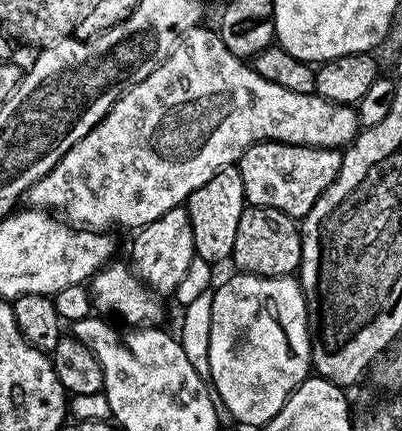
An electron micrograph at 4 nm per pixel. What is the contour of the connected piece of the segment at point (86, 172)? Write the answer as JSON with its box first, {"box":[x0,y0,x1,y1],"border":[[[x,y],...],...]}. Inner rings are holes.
{"box":[25,28,361,231],"border":[[[214,28],[191,29],[179,38],[175,50],[149,76],[119,96],[99,126],[80,139],[49,175],[33,183],[25,201],[32,209],[62,215],[76,227],[111,231],[114,225],[120,225],[135,231],[161,219],[165,211],[180,208],[197,187],[209,183],[221,169],[232,168],[243,152],[258,141],[316,145],[322,149],[350,145],[361,129],[355,112],[352,106],[334,105],[315,92],[285,91],[285,87],[261,79],[244,58],[225,47]]]}

